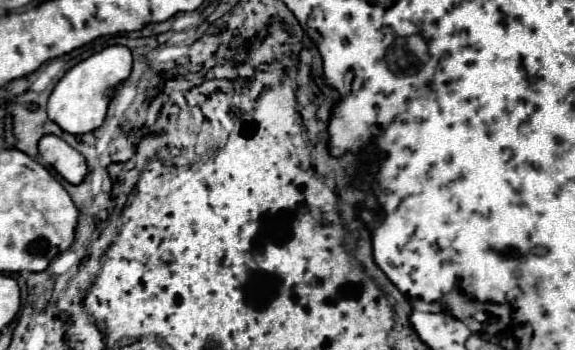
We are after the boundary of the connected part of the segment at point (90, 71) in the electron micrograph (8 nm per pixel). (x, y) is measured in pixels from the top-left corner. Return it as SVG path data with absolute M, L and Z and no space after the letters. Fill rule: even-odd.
M108 46L102 52L92 54L90 58L70 68L64 78L56 84L48 98L48 118L70 134L86 134L100 128L116 86L122 84L130 76L130 72L132 52L126 46Z

